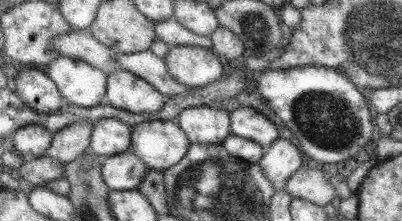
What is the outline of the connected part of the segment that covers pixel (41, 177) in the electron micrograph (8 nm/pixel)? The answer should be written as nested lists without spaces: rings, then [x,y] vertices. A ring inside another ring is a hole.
[[[48,156],[25,159],[18,167],[18,176],[32,187],[42,187],[42,185],[60,179],[64,176],[65,163]]]

